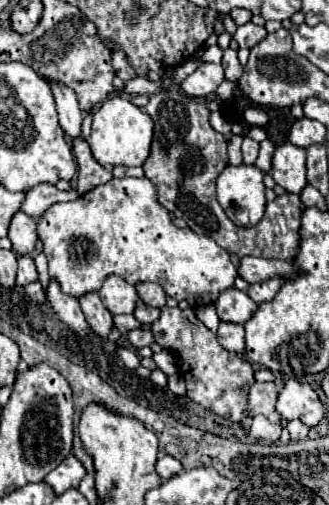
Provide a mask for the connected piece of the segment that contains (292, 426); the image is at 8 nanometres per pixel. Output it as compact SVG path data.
M292 420L292 422L288 422L286 424L286 428L288 428L288 432L290 432L290 438L296 442L296 440L302 440L302 438L306 438L308 436L308 426L304 426L300 420Z

